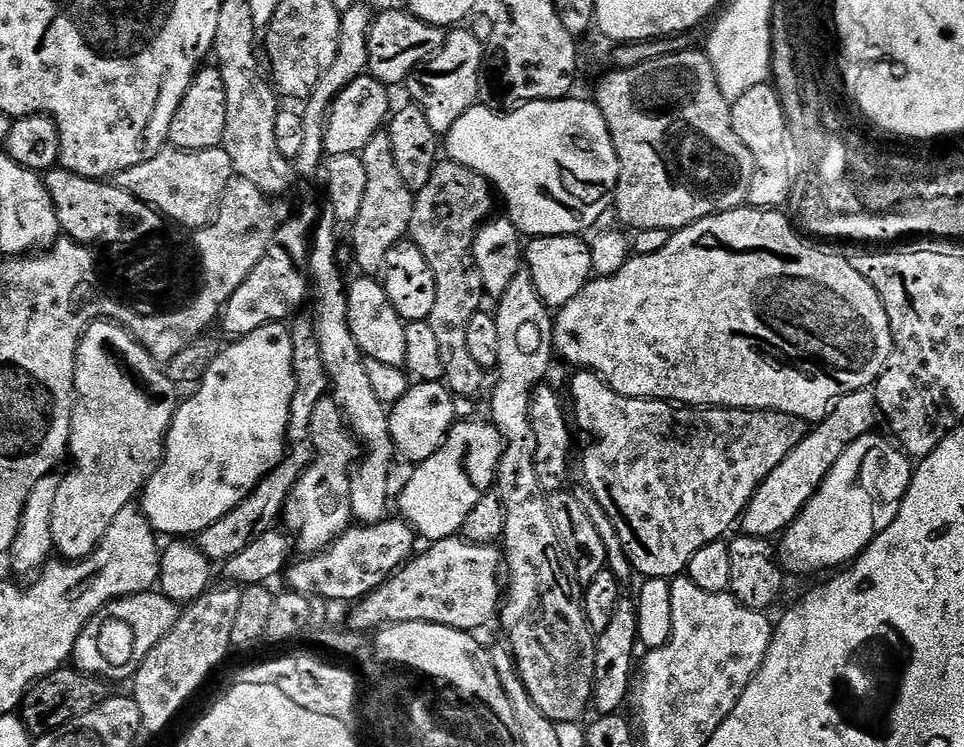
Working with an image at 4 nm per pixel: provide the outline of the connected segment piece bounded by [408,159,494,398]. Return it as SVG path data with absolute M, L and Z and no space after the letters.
M445 159L437 163L430 182L415 193L414 214L408 223L408 236L426 254L426 262L434 270L438 298L434 298L434 310L430 310L427 321L442 353L443 383L457 398L478 395L486 376L485 368L474 362L470 354L466 334L470 320L481 311L483 304L480 303L486 300L472 247L477 230L493 215L492 196L494 189L482 174L456 160Z

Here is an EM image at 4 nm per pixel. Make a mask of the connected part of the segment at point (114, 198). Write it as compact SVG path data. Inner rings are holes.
M63 170L47 173L46 183L56 207L61 233L67 239L77 240L85 246L100 246L100 232L108 232L108 246L112 246L112 224L116 224L116 204L136 204L138 200L126 190L116 187L115 183L91 180Z

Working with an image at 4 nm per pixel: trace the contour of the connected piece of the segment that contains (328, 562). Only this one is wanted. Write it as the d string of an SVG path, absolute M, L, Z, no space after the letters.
M385 518L376 524L361 523L359 526L349 527L348 531L337 536L323 552L301 555L301 560L293 559L286 568L287 587L309 598L321 596L320 600L324 602L330 599L355 602L368 596L403 568L417 551L416 529L403 518L395 519Z

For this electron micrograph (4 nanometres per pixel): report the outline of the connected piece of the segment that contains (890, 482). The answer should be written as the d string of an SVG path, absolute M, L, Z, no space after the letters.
M876 435L860 436L842 450L842 458L834 462L820 489L779 537L778 559L785 573L851 565L870 547L876 534L894 522L912 481L914 464L887 435Z

